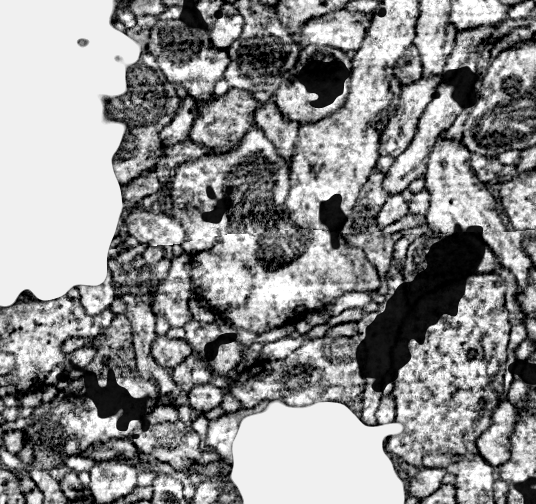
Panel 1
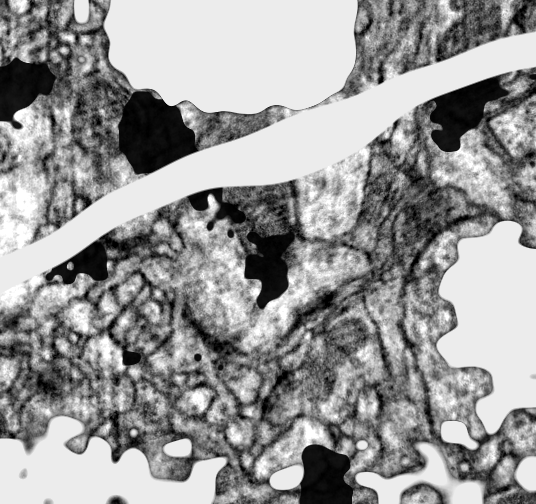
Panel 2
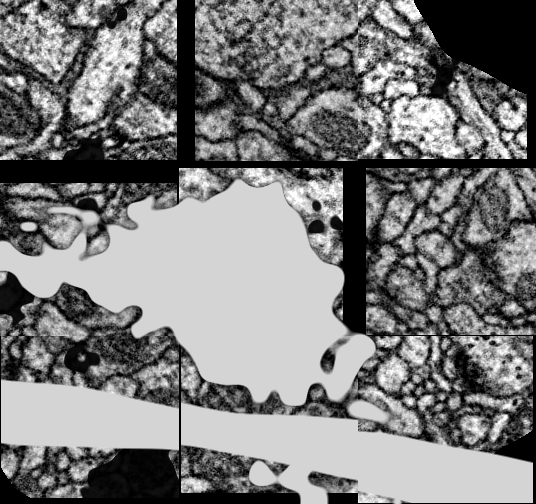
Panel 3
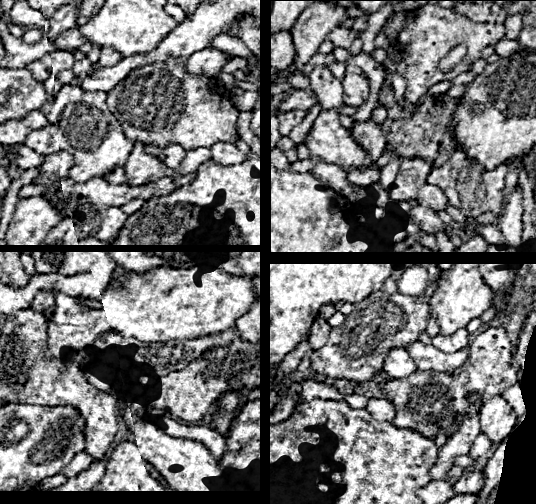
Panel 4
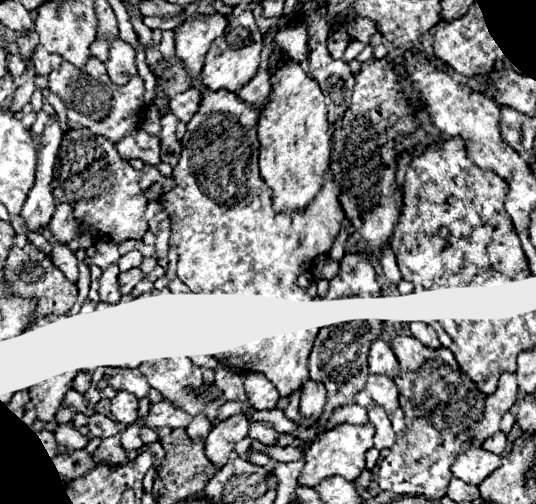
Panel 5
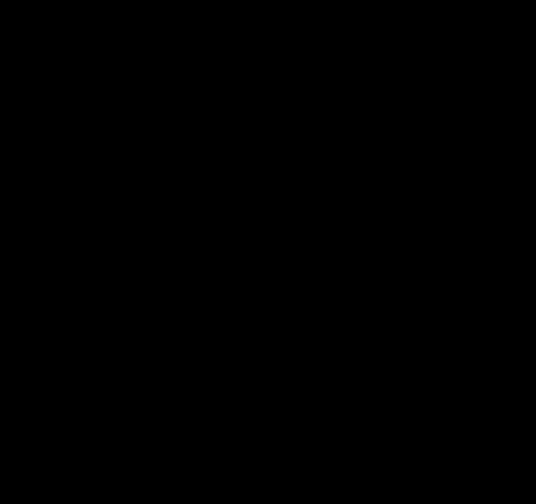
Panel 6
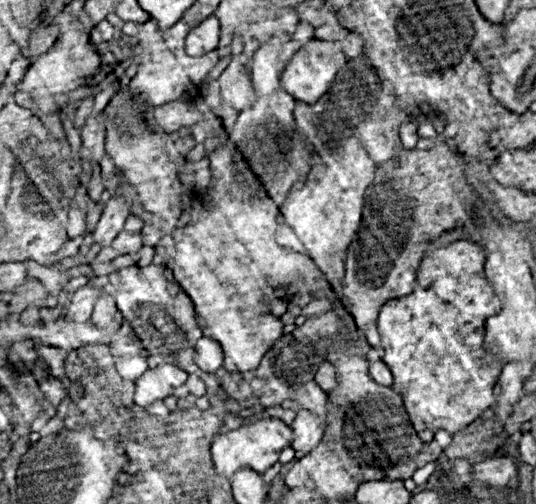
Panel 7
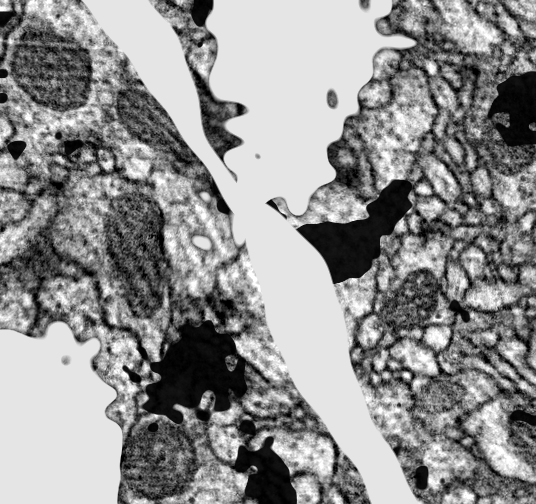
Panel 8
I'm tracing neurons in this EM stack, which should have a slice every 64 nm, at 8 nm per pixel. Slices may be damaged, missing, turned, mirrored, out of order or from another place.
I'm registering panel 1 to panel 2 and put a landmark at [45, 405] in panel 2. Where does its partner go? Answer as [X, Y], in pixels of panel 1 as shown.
[24, 317]

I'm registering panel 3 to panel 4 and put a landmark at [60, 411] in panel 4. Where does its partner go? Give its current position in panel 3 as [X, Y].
[15, 136]

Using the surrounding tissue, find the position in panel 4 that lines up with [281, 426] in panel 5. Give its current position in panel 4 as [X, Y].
[422, 233]

